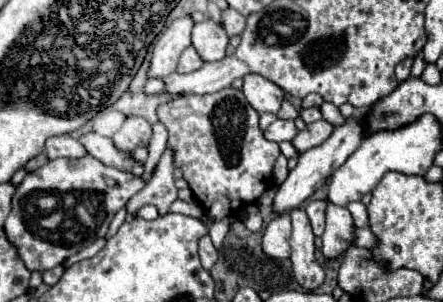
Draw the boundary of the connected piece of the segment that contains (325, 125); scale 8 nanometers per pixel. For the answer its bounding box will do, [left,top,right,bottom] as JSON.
[292,120,334,152]

